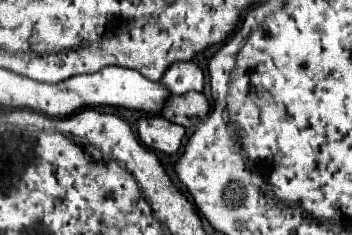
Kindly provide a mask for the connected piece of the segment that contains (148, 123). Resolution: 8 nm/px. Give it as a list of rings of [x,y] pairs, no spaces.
[[[163,116],[139,118],[137,132],[139,132],[139,140],[147,148],[163,154],[177,154],[181,148],[181,140],[185,136],[183,126],[171,124],[171,120],[165,120]]]

